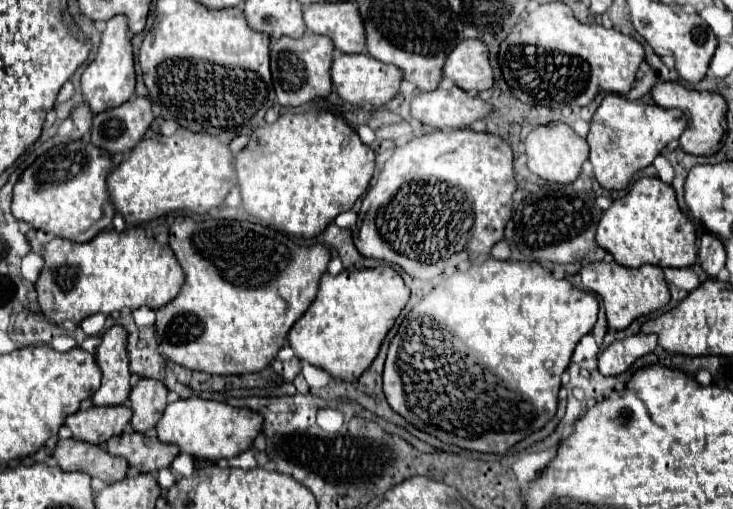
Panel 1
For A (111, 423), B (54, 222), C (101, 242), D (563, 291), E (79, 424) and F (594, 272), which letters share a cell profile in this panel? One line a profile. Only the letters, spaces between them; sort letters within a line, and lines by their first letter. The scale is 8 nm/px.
A E
B
C
D
F

